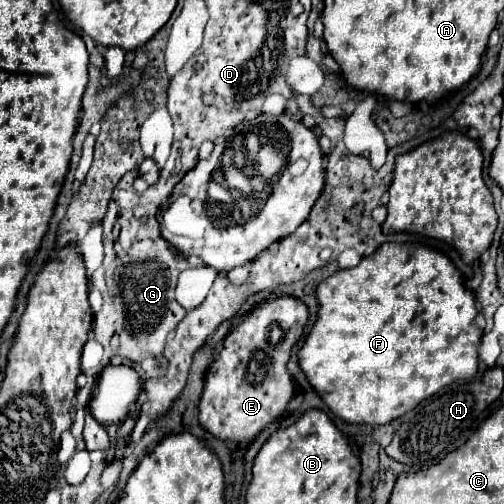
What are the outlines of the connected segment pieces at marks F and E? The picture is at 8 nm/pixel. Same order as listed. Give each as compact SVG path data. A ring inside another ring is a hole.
M387 242L379 250L375 250L371 256L365 256L355 268L337 270L333 276L325 278L317 286L317 302L319 302L317 322L313 324L311 332L307 334L303 346L301 346L299 354L297 354L299 356L299 366L305 372L307 380L311 382L311 386L315 388L315 392L333 410L333 414L339 416L341 420L349 422L349 424L371 424L371 426L389 424L391 420L401 418L403 414L413 410L423 400L431 398L443 386L447 386L447 384L451 384L455 380L473 378L477 374L477 366L479 366L477 348L479 348L483 332L475 324L475 316L477 316L475 296L473 296L473 292L469 292L469 288L465 288L463 276L453 266L453 262L445 254L441 254L437 250L431 250L431 248L421 246L421 244L393 244L393 242Z
M293 296L273 298L253 308L251 314L225 338L221 358L207 370L199 404L199 424L207 432L223 442L253 442L261 430L285 412L293 396L293 380L287 372L287 360L303 334L307 318L307 306L301 300Z

